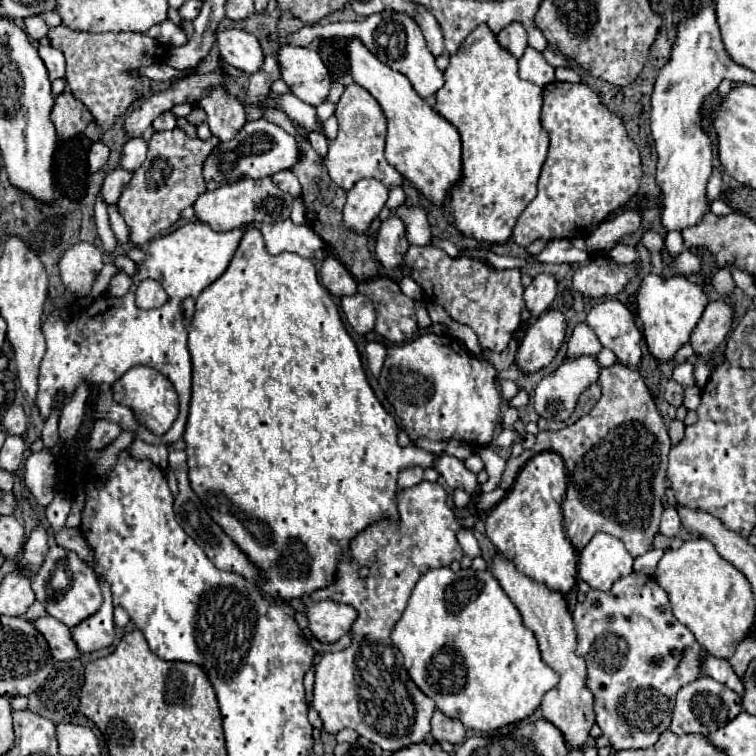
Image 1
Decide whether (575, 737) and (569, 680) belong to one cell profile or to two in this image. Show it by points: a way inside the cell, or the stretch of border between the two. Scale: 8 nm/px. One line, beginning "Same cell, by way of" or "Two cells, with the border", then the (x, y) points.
Same cell, by way of (573, 708)

